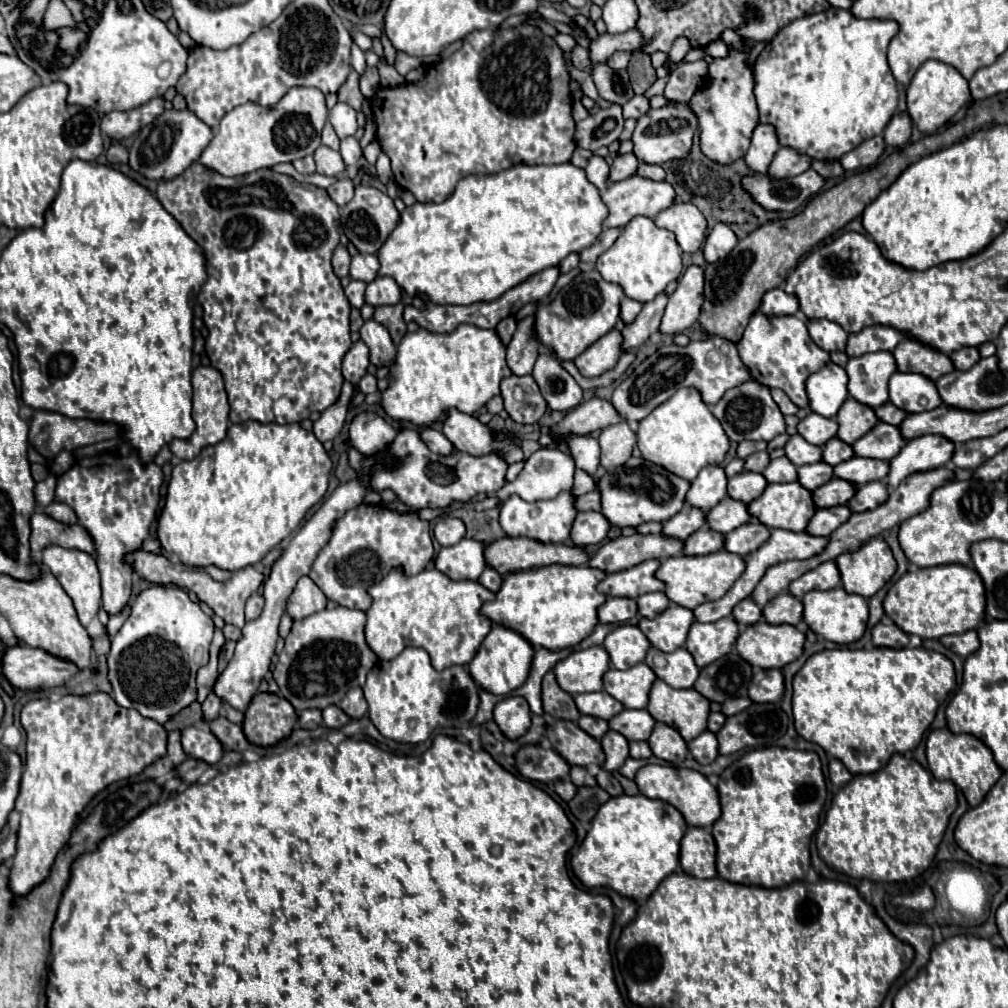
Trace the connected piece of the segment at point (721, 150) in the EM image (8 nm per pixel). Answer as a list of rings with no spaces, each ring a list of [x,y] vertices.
[[[732,51],[726,59],[710,63],[708,83],[692,97],[690,107],[700,119],[700,147],[706,157],[718,163],[732,163],[746,153],[750,135],[758,125],[758,109],[754,99],[752,69],[746,65],[746,53]]]

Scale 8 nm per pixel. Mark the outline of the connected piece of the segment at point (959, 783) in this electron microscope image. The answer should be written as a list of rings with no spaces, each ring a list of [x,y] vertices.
[[[948,729],[932,731],[926,739],[926,757],[928,757],[928,769],[936,779],[948,779],[952,781],[966,797],[970,807],[976,807],[982,803],[986,793],[992,789],[992,785],[1000,779],[1002,769],[994,763],[994,757],[990,755],[990,749],[972,735],[954,735]]]

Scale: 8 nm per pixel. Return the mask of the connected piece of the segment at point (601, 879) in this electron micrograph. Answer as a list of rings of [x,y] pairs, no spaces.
[[[644,795],[612,797],[594,815],[588,837],[572,855],[570,867],[584,887],[610,887],[628,899],[644,901],[678,867],[684,831],[682,813],[666,801]]]

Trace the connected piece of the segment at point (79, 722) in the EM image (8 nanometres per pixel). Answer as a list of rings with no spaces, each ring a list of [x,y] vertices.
[[[96,691],[96,693],[90,693],[90,695],[64,695],[60,701],[52,703],[50,699],[34,699],[34,701],[28,701],[22,709],[22,727],[26,731],[26,769],[24,769],[24,775],[22,775],[22,785],[20,785],[20,795],[16,799],[16,809],[20,811],[20,827],[18,827],[18,849],[16,849],[16,855],[12,857],[12,871],[10,871],[10,889],[14,891],[14,895],[26,895],[30,891],[30,887],[36,887],[38,883],[42,883],[42,879],[46,879],[46,875],[50,873],[50,867],[58,855],[58,851],[66,845],[66,839],[70,837],[70,831],[74,829],[76,825],[76,817],[80,815],[80,811],[90,803],[90,799],[102,791],[106,785],[114,783],[114,781],[120,781],[120,779],[126,779],[126,777],[132,777],[132,775],[138,775],[146,765],[154,763],[158,757],[166,755],[166,731],[160,723],[148,719],[148,717],[142,717],[136,709],[126,709],[126,707],[120,707],[112,695],[108,693],[102,693],[102,691]]]

